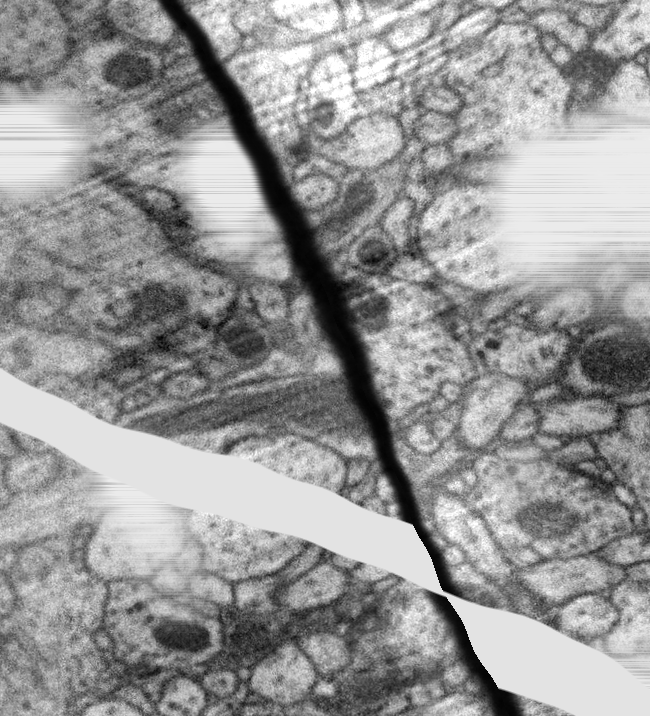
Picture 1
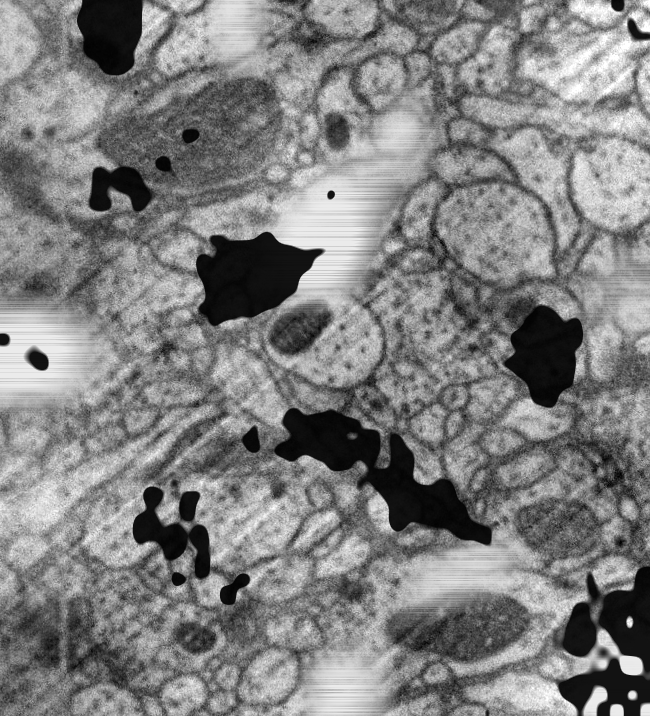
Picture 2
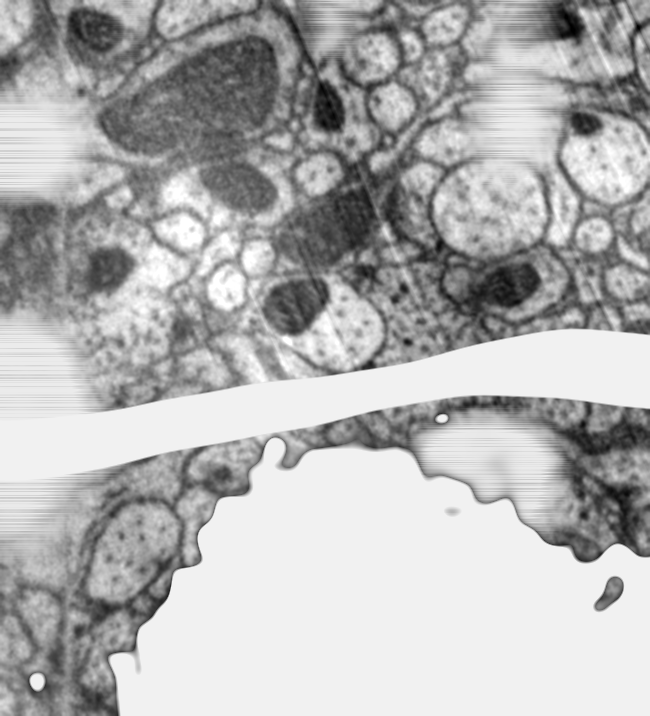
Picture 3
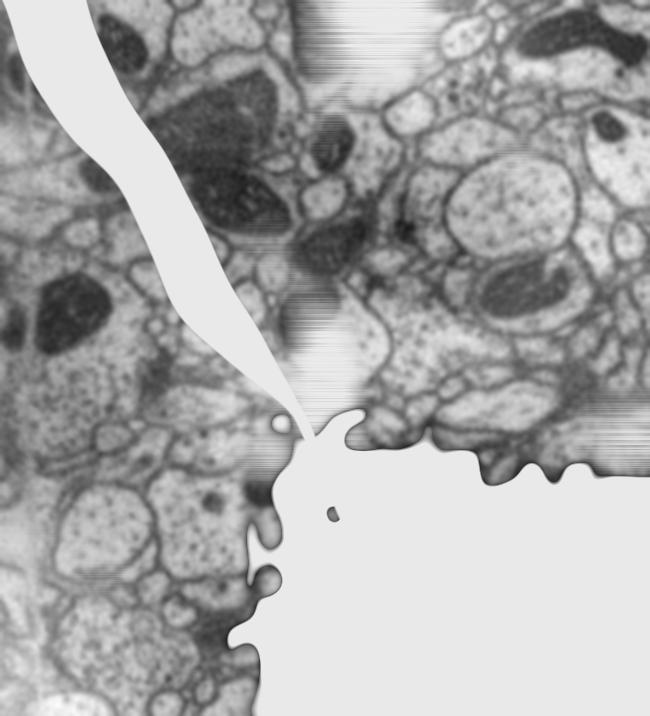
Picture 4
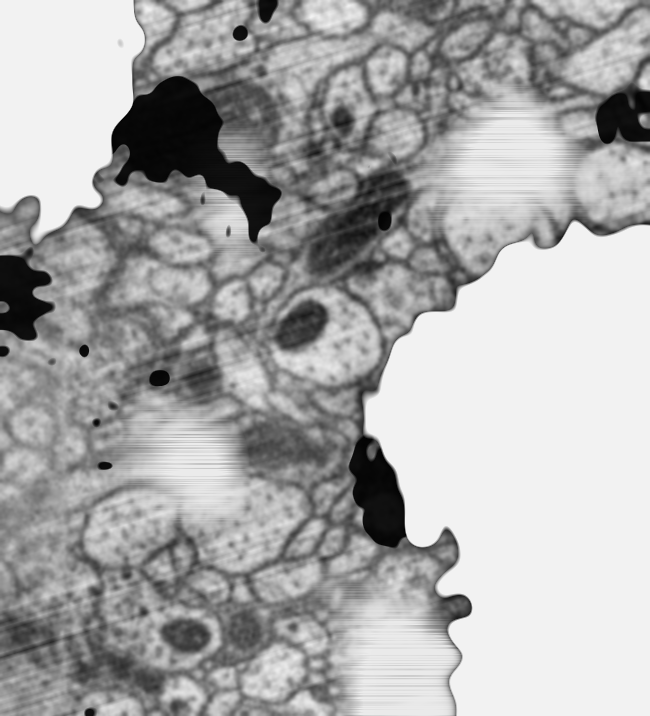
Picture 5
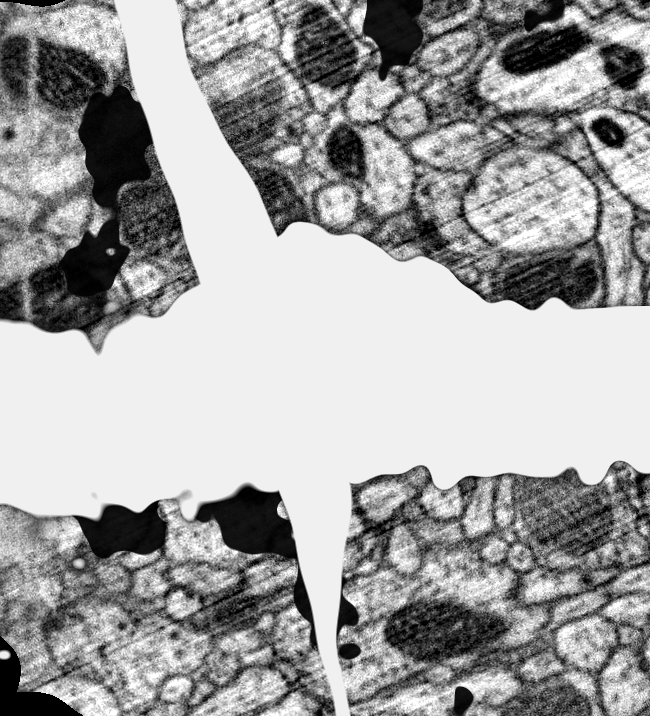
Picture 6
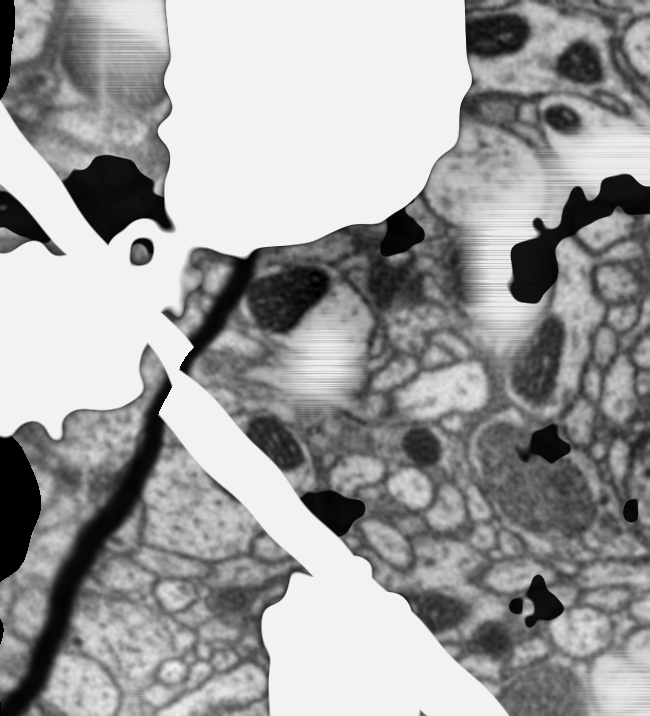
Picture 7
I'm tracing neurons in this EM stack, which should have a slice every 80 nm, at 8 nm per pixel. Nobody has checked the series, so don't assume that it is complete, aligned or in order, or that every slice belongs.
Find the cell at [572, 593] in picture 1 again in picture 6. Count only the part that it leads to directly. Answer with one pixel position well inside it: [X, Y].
[369, 634]

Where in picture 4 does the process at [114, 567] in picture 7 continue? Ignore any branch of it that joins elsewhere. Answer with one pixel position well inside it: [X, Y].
[156, 588]

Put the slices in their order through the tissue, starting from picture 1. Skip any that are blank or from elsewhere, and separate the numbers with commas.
1, 5, 2, 3, 4, 6, 7

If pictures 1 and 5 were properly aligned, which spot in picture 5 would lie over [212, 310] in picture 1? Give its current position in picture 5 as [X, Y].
[175, 345]

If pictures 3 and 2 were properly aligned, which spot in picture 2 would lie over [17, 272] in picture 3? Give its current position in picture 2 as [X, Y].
[18, 285]

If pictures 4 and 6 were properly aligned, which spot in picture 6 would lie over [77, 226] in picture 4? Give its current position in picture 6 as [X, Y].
[70, 217]

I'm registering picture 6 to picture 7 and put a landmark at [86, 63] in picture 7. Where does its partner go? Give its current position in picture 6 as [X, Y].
[15, 80]

